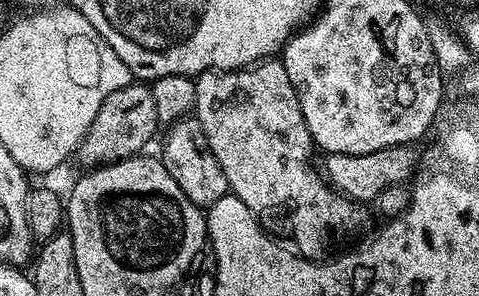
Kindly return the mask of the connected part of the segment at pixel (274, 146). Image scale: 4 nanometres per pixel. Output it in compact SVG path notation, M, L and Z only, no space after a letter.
M266 58L250 67L238 68L236 70L214 70L212 72L203 72L196 77L197 82L197 102L195 105L195 115L199 126L203 126L203 134L207 138L207 146L211 146L211 154L215 154L215 158L219 162L219 166L223 170L223 174L227 174L227 182L229 183L229 192L237 196L243 202L243 206L247 206L247 210L251 210L251 214L256 220L260 220L262 225L274 237L282 238L289 232L289 228L293 231L292 247L296 249L300 255L306 258L321 258L326 255L325 251L329 248L329 236L341 236L344 232L353 232L361 224L361 212L354 201L348 200L341 196L340 193L334 192L324 180L324 177L317 173L309 166L309 159L315 153L315 145L311 134L307 130L307 126L303 122L303 110L299 106L299 98L295 94L295 86L291 86L291 78L287 78L287 70L284 63L277 58Z

